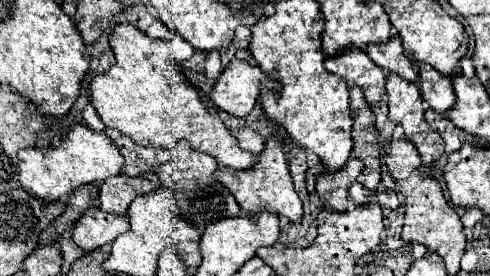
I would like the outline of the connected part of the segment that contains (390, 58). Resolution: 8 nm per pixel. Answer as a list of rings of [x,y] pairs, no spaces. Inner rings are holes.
[[[397,34],[391,36],[391,40],[387,44],[371,44],[371,48],[365,50],[367,56],[377,64],[381,66],[383,70],[387,72],[395,72],[399,74],[401,78],[413,82],[413,84],[419,84],[419,76],[417,76],[417,70],[413,68],[413,62],[403,54],[403,48],[401,48],[401,40]]]

